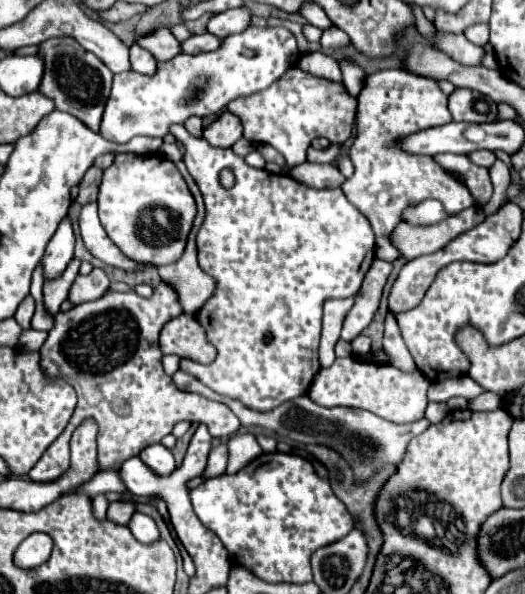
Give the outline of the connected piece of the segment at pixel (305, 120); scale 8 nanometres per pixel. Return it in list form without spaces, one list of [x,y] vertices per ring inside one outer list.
[[[292,67],[272,87],[230,101],[228,111],[240,117],[246,139],[272,145],[284,155],[288,167],[296,167],[306,161],[306,149],[312,139],[326,137],[330,143],[344,143],[350,139],[356,105],[358,99],[352,97],[342,83],[320,79]]]

